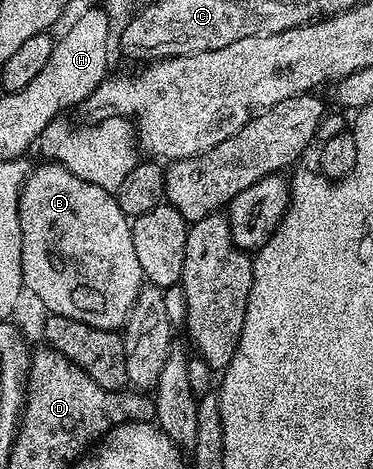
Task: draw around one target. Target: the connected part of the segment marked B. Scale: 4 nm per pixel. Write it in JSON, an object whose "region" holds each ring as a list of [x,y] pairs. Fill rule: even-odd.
{"region":[[[58,162],[43,163],[31,169],[18,201],[22,285],[42,301],[43,308],[50,314],[68,316],[101,330],[121,331],[144,285],[140,260],[136,260],[136,248],[132,248],[131,219],[126,217],[111,191],[88,184],[88,180],[80,180],[80,176],[72,176],[72,172]]]}

